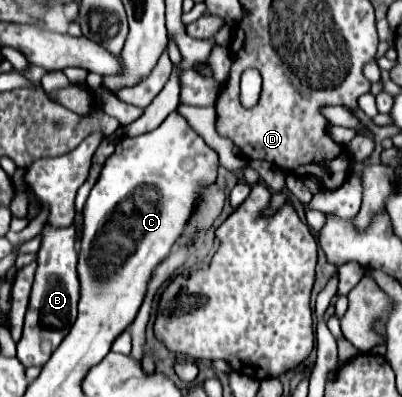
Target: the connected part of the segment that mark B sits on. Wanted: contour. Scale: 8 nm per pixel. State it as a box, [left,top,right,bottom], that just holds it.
[16,225,80,365]

